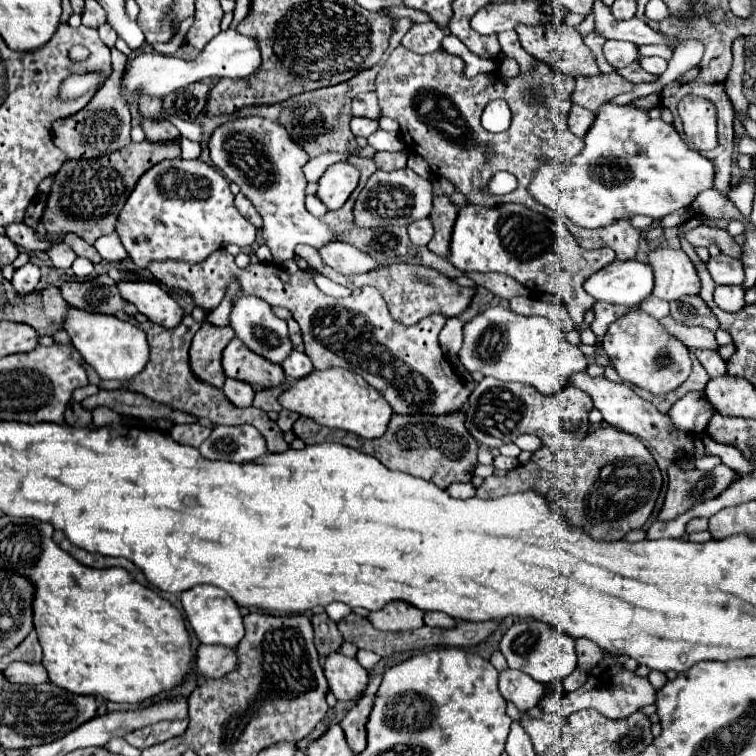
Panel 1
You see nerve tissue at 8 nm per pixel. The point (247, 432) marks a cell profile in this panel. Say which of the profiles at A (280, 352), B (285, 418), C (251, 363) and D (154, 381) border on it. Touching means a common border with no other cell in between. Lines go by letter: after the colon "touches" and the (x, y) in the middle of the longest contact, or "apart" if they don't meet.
A: apart
B: apart
C: apart
D: touches (251, 426)

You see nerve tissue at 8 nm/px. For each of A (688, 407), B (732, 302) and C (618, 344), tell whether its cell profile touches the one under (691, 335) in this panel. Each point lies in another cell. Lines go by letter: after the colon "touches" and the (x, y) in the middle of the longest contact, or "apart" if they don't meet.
A: apart
B: apart
C: touches (673, 336)

